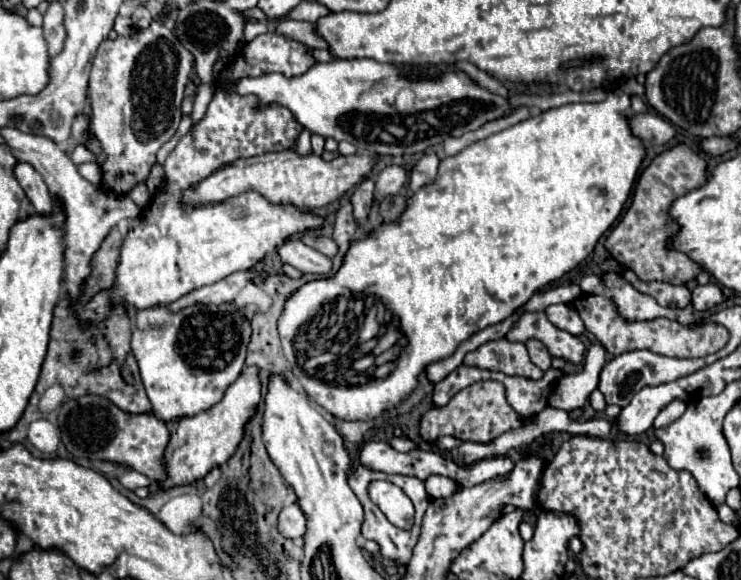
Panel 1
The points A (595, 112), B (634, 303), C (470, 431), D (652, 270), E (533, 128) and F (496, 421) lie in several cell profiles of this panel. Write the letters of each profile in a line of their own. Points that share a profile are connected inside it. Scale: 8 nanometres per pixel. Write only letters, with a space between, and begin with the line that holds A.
A E
B
C F
D

